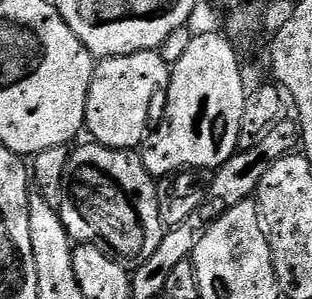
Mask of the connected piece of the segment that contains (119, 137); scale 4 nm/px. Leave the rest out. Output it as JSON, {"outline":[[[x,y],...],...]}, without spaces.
{"outline":[[[158,50],[99,59],[86,99],[85,131],[91,132],[94,135],[91,137],[105,148],[137,149],[151,127],[150,107],[154,104],[158,83],[169,81],[170,69],[171,65],[164,62]]]}

